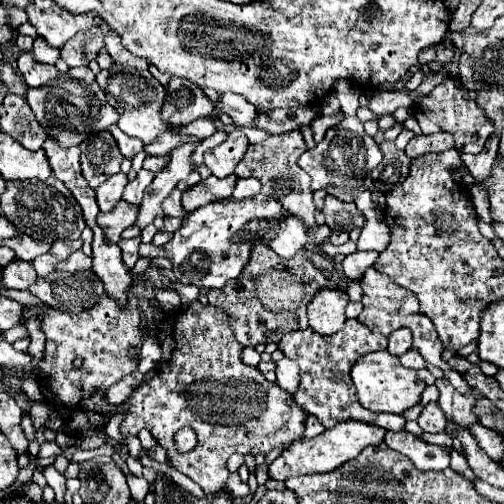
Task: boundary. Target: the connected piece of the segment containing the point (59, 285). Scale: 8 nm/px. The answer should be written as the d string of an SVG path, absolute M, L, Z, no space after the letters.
M90 269L80 273L52 271L48 277L36 279L36 283L30 287L30 293L48 307L68 313L82 313L102 297L104 285Z

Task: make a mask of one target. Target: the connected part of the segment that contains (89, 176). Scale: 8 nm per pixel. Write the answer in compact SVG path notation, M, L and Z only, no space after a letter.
M100 131L84 139L80 143L80 149L82 149L80 157L82 175L92 189L96 189L110 175L120 171L120 163L124 161L124 157L120 155L118 145L108 131Z

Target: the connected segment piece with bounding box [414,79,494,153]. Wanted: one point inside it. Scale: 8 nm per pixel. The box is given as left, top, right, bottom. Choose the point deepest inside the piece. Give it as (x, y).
(449, 109)

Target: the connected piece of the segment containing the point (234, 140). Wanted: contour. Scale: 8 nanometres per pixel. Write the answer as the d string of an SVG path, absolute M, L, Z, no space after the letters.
M232 131L224 143L216 145L214 149L204 153L204 165L216 177L228 177L234 173L234 167L242 159L248 149L248 139L242 131Z

